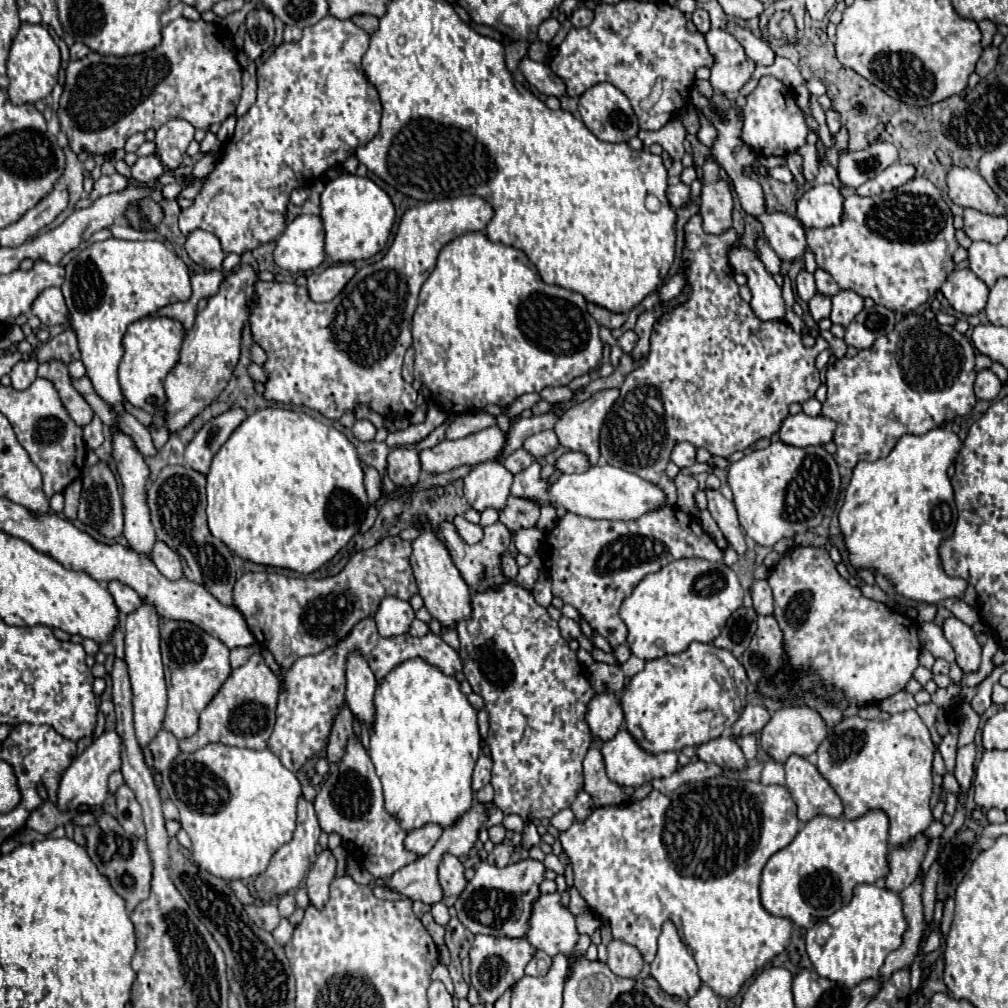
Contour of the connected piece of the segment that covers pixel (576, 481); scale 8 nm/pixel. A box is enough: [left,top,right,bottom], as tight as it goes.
[512,462,668,522]

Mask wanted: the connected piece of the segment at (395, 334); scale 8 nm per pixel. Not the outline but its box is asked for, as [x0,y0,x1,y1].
[250,196,494,420]

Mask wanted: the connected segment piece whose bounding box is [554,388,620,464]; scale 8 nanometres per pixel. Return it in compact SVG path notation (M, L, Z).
M618 388L600 390L588 400L574 404L556 422L556 434L564 448L582 452L588 456L590 464L598 462L598 434L614 400L620 396Z

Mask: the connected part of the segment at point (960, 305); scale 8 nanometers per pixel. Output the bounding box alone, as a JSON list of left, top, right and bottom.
[940,268,988,316]

